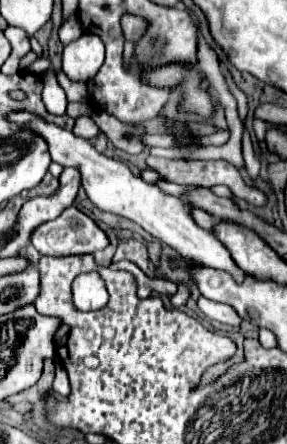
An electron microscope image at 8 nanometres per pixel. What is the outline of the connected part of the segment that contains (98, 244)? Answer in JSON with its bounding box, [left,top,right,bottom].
[30,206,110,256]

